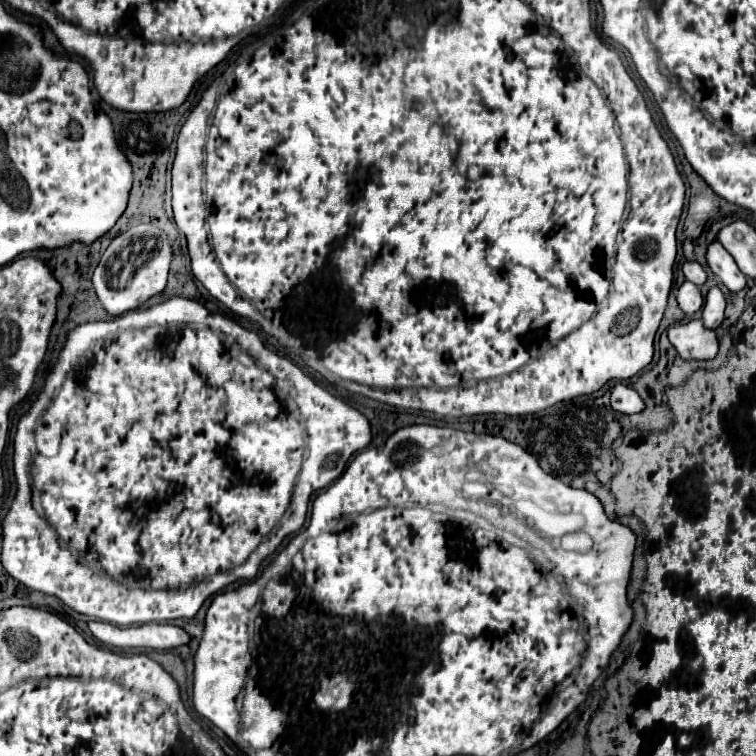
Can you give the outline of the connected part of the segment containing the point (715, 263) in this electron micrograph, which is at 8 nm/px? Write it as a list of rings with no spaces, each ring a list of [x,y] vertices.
[[[714,241],[714,243],[708,245],[706,263],[708,263],[708,269],[724,283],[724,287],[728,291],[734,293],[734,291],[742,291],[744,289],[746,277],[738,269],[734,257],[718,241]]]

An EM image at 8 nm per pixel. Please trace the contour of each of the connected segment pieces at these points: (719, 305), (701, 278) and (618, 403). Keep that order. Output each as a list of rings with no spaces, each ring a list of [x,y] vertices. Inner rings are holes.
[[[712,287],[706,295],[704,309],[702,309],[702,323],[706,329],[716,329],[724,319],[726,299],[718,287]]]
[[[686,261],[686,263],[682,265],[682,273],[684,273],[686,281],[692,281],[692,283],[698,285],[698,287],[706,281],[706,269],[704,269],[702,265],[694,263],[694,261]]]
[[[618,383],[612,391],[612,409],[618,413],[640,413],[644,409],[644,401],[632,387]]]

